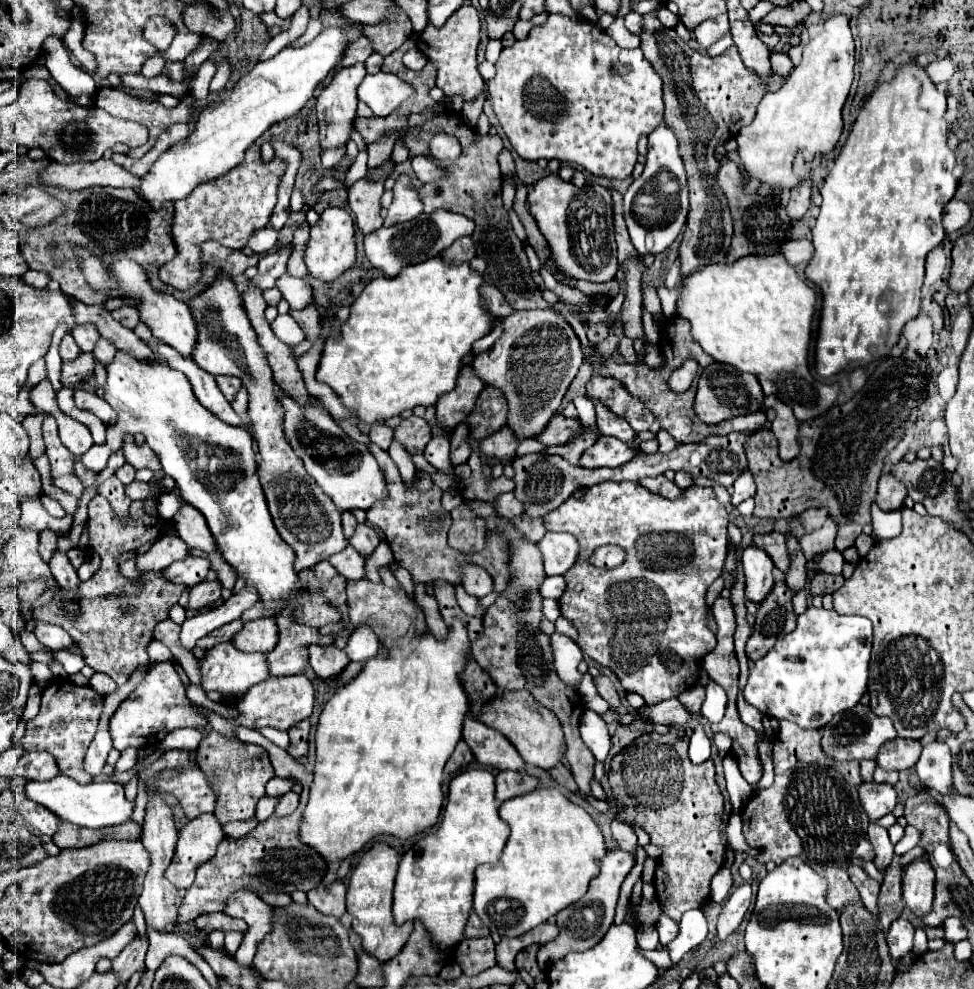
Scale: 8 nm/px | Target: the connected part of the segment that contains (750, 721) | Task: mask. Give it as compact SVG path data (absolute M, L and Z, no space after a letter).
M742 692L738 696L738 712L740 712L740 718L742 718L744 724L752 726L758 734L764 732L764 728L762 728L762 714L742 698Z

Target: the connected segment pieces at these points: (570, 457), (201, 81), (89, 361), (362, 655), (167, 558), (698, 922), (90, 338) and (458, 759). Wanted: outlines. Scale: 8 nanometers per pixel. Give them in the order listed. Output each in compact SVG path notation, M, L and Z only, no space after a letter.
M586 428L582 430L582 434L574 436L574 440L570 444L564 444L564 446L550 446L546 452L548 454L560 454L564 460L568 460L570 464L578 464L582 452L586 448L590 448L598 438L594 434L590 434Z
M210 59L206 60L200 66L198 72L194 76L190 83L190 89L195 97L199 101L205 101L209 95L210 81L216 73L216 64Z
M80 354L78 358L70 362L62 362L62 372L60 372L60 382L62 386L76 386L84 382L84 378L94 372L94 356L92 354Z
M358 626L354 634L350 636L350 642L346 646L346 654L350 660L356 662L366 662L378 652L378 638L374 632L370 632L368 626Z
M160 536L152 548L136 558L136 570L150 572L150 570L162 570L170 566L176 560L184 560L188 556L188 546L182 538L176 536Z
M688 910L680 920L678 936L666 946L670 952L672 967L676 966L694 946L698 946L704 938L702 932L708 934L708 922L702 910Z
M90 324L76 326L74 330L70 330L70 334L76 338L78 348L80 348L82 353L92 352L100 338L100 334L98 330L96 330L96 326L90 326Z
M460 740L458 746L456 746L456 750L454 750L454 754L452 754L450 760L446 762L446 768L444 768L446 776L452 776L452 774L464 770L472 760L474 760L474 756L470 754L470 748L466 746L464 740Z

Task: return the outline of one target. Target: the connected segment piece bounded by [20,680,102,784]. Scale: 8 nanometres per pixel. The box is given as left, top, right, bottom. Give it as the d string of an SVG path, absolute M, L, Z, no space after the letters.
M70 680L54 682L42 692L42 706L38 716L26 722L26 734L20 740L20 746L26 752L46 750L56 758L56 764L60 766L60 772L64 776L70 776L82 784L92 782L92 776L84 770L84 756L96 734L100 712L102 696L90 686L76 686Z

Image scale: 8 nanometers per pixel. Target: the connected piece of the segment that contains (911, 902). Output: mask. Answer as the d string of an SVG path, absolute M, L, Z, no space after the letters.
M914 860L904 868L902 896L906 906L916 916L926 916L932 910L934 900L934 870L924 860Z

